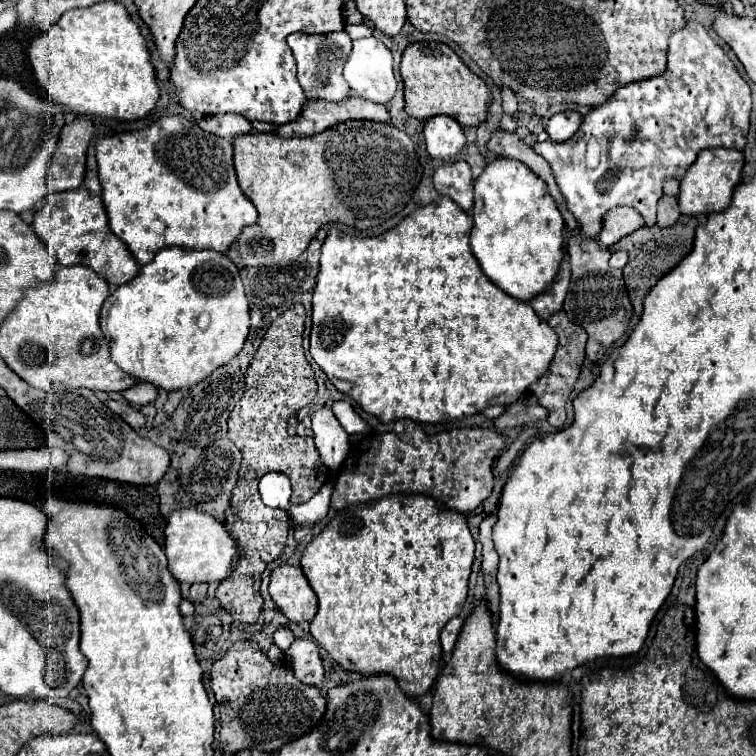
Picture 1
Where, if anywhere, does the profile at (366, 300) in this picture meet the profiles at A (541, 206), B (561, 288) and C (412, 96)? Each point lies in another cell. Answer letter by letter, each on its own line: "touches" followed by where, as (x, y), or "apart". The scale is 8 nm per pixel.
A: touches (483, 270)
B: touches (535, 312)
C: apart

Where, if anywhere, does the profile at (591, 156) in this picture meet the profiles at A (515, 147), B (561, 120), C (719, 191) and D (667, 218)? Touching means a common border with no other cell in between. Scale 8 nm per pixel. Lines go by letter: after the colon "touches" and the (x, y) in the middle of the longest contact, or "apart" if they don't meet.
A: touches (558, 188)
B: touches (570, 137)
C: touches (705, 148)
D: touches (656, 207)

